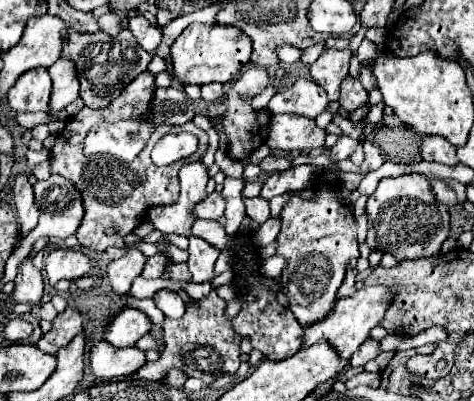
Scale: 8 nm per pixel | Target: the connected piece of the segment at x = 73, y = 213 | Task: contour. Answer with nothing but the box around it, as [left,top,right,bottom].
[23,174,83,252]

